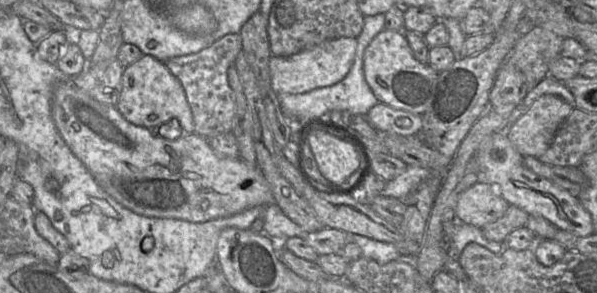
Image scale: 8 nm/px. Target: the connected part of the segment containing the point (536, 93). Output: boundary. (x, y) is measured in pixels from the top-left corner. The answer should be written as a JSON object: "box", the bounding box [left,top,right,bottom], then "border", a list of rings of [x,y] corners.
{"box":[507,76,574,130],"border":[[[546,76],[542,79],[535,87],[530,89],[524,99],[510,114],[510,123],[507,126],[509,130],[510,127],[517,121],[517,119],[523,115],[532,105],[532,103],[542,95],[554,95],[564,102],[574,105],[574,96],[562,82],[559,82],[551,76]]]}

